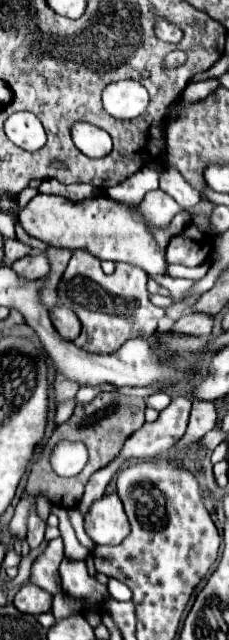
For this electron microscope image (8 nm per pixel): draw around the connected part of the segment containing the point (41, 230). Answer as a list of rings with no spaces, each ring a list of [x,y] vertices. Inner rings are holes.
[[[38,193],[20,211],[18,221],[30,237],[46,241],[52,247],[64,247],[70,251],[74,251],[76,247],[84,247],[102,261],[104,259],[116,261],[116,263],[124,261],[144,269],[150,277],[154,277],[154,275],[166,275],[166,269],[168,269],[168,263],[164,257],[166,245],[172,235],[178,235],[180,229],[184,229],[190,223],[190,213],[184,213],[184,211],[178,213],[172,219],[170,227],[160,231],[144,223],[138,207],[126,209],[124,205],[108,197],[92,197],[92,199],[74,203],[60,195]]]

